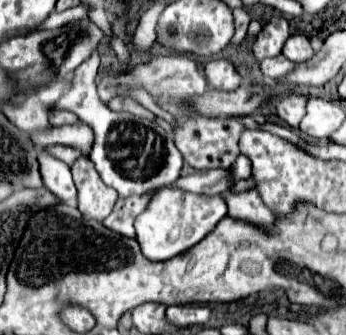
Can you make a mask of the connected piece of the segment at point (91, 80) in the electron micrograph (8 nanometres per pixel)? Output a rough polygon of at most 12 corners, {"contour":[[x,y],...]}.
{"contour":[[98,50],[54,108],[92,126],[90,160],[120,198],[174,182],[182,154],[156,122],[96,94]]}

